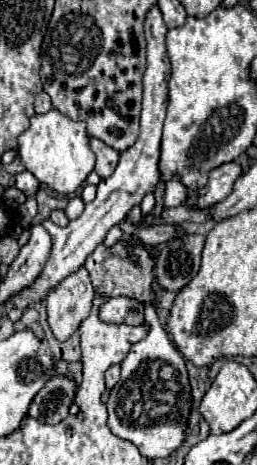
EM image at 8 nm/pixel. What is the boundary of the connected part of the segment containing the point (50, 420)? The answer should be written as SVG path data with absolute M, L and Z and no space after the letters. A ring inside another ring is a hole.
M54 376L36 394L28 414L44 424L58 424L68 416L68 408L74 402L74 382L64 376Z

